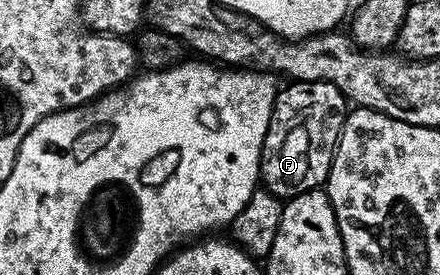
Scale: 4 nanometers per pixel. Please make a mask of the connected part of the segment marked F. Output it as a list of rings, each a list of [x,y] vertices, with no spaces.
[[[290,81],[274,98],[272,119],[262,144],[260,181],[269,193],[289,199],[309,189],[325,186],[326,176],[338,145],[348,102],[332,83]]]

